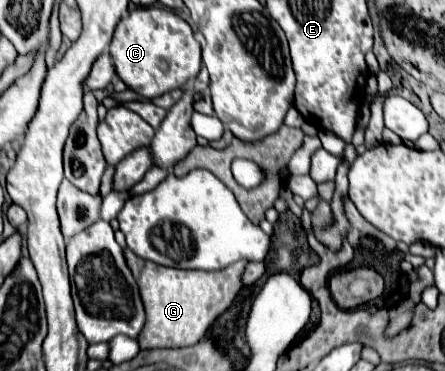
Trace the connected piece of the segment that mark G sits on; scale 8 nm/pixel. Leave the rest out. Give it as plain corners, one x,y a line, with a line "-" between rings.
124,249
124,259
138,283
146,311
146,323
140,337
136,339
140,349
188,347
198,343
214,319
222,315
236,299
238,291
242,289
240,273
246,265
246,261
238,261
222,271
180,271
144,261
130,249

